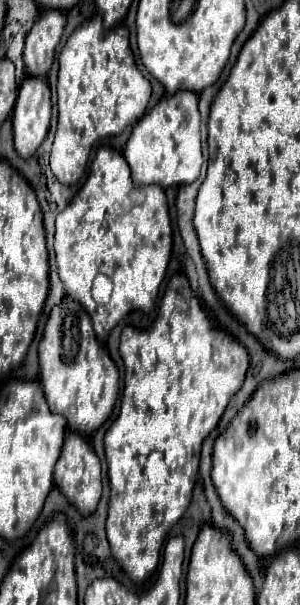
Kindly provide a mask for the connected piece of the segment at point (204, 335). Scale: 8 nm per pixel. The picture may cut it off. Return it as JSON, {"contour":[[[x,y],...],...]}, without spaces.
{"contour":[[[176,275],[168,283],[154,325],[140,333],[124,329],[120,355],[126,365],[120,415],[104,437],[112,489],[106,533],[112,555],[122,569],[126,569],[126,575],[132,581],[142,581],[158,567],[166,533],[190,505],[192,489],[198,477],[202,441],[218,425],[226,405],[242,387],[248,369],[248,351],[244,345],[212,325],[198,297],[192,293],[188,279],[184,275]]]}

